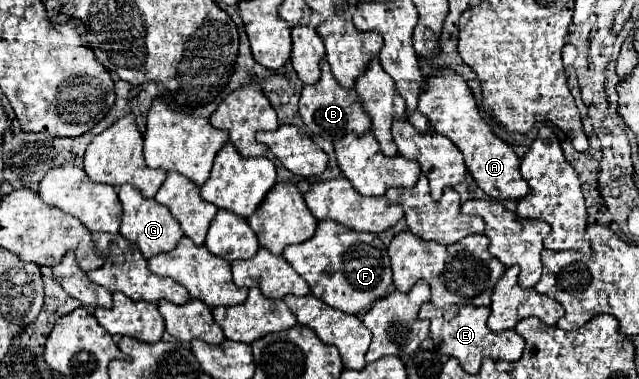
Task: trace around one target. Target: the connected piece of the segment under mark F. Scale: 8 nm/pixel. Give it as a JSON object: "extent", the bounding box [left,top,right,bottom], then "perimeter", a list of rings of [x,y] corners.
{"extent":[283,220,391,314],"perimeter":[[[331,220],[319,222],[313,238],[285,248],[283,258],[307,280],[313,296],[347,314],[365,312],[373,302],[385,298],[391,286],[391,264],[379,236],[355,232]]]}

